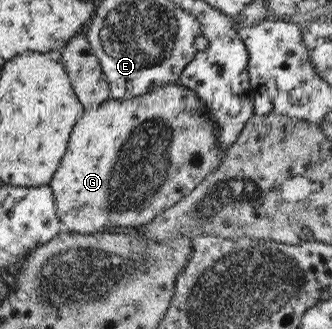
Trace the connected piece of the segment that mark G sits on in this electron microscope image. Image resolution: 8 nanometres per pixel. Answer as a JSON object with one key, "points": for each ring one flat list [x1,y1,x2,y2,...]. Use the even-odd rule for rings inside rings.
{"points":[[177,82,165,84,129,100,115,100,110,97,100,104,88,106,81,114,81,118,75,122,75,126,71,130,71,136,67,140,65,156,61,158,59,166,53,172,48,184,53,195,55,214,63,225,63,230,77,235,93,235,128,227,137,228,149,222,158,212,173,206,188,192,191,192,207,174,211,174,221,164,221,160,225,158,226,150,217,148,215,134,217,134,217,129,213,125,213,119,207,115,204,103,195,95,195,92,179,85]]}

